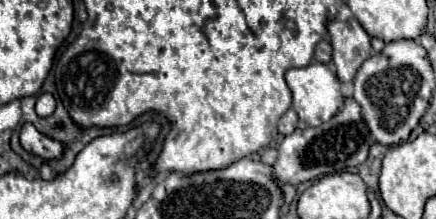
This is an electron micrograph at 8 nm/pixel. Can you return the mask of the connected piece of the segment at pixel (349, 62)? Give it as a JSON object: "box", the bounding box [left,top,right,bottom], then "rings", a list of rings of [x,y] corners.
{"box":[328,17,370,83],"rings":[[[352,17],[348,21],[332,21],[328,25],[328,35],[332,43],[332,61],[336,65],[336,75],[342,83],[352,81],[360,65],[370,57],[370,37],[362,25]]]}

